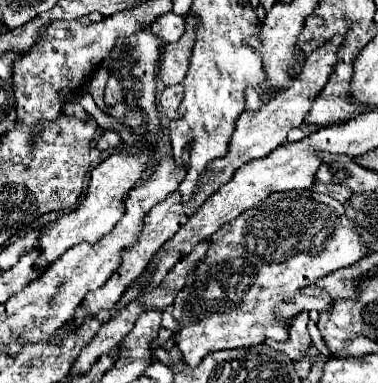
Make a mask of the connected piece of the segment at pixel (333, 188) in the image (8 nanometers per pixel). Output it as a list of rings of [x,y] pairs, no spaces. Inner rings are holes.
[[[316,181],[314,187],[312,187],[316,193],[326,193],[338,201],[346,201],[346,197],[352,195],[350,189],[346,189],[346,185],[342,183],[322,183],[322,181]]]

